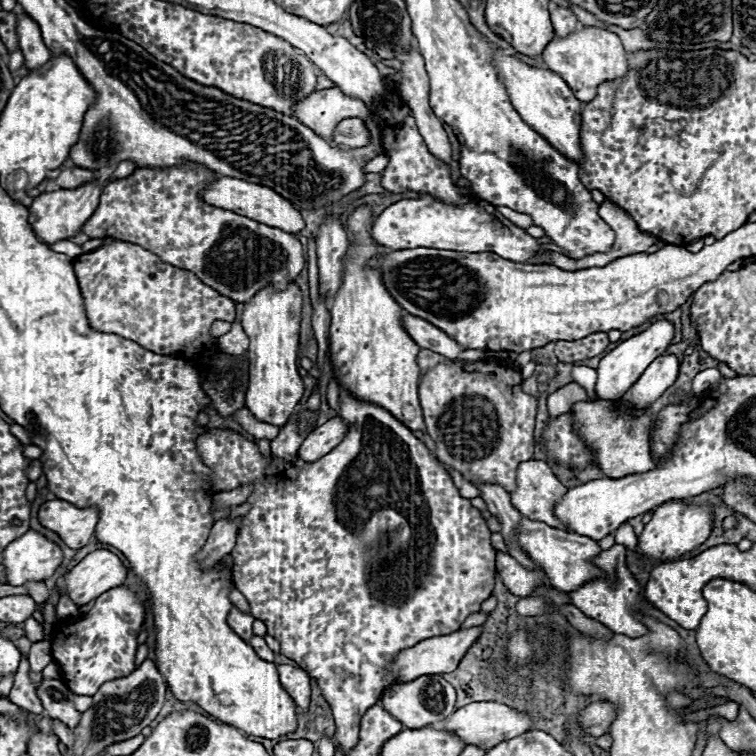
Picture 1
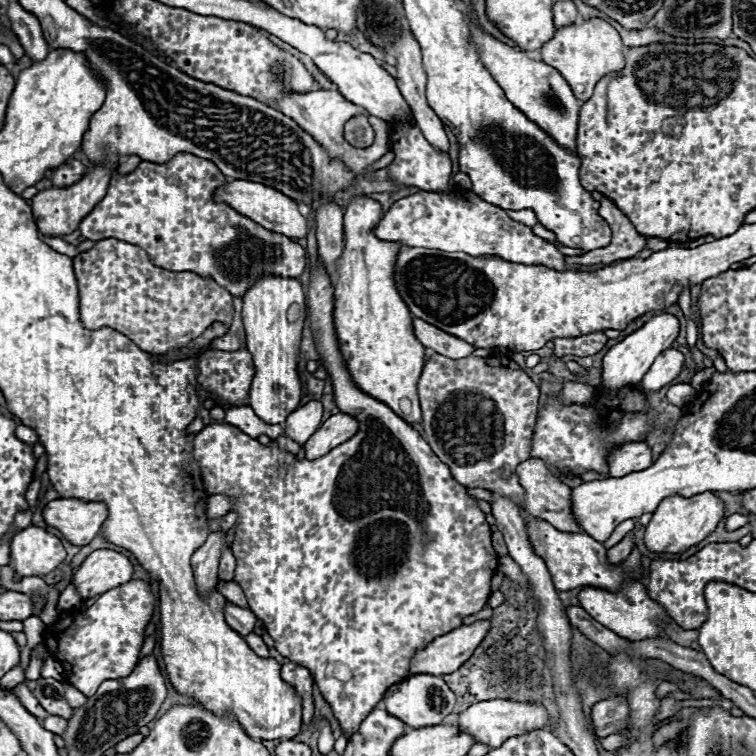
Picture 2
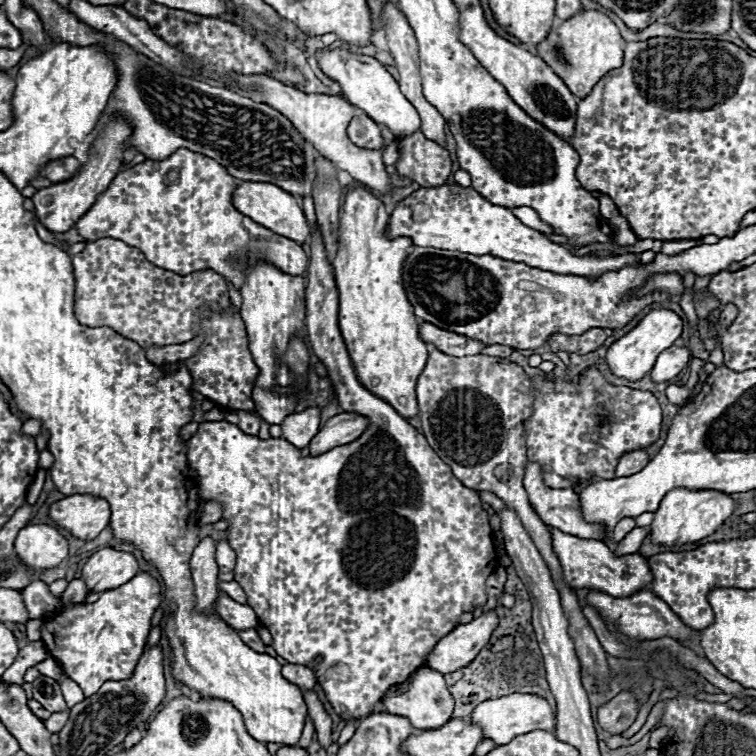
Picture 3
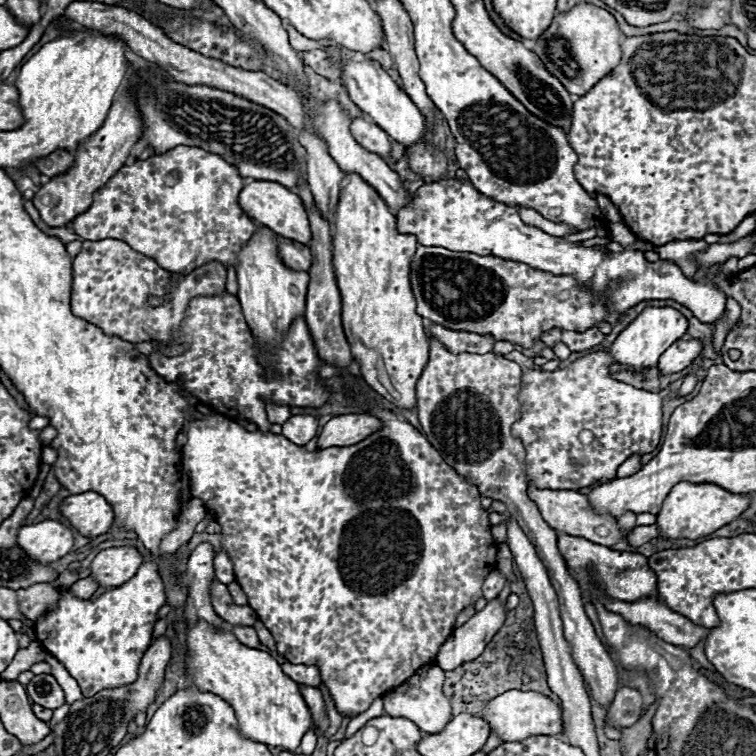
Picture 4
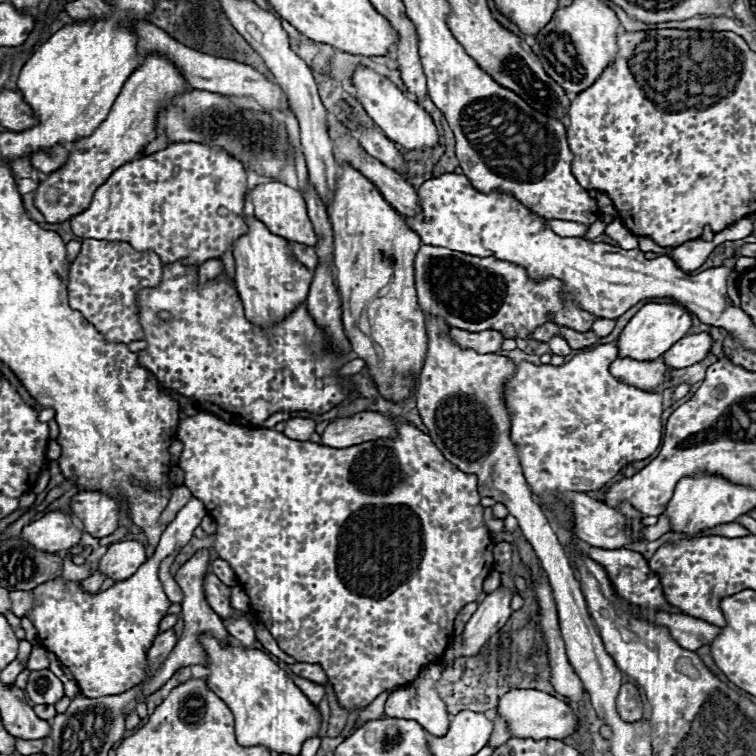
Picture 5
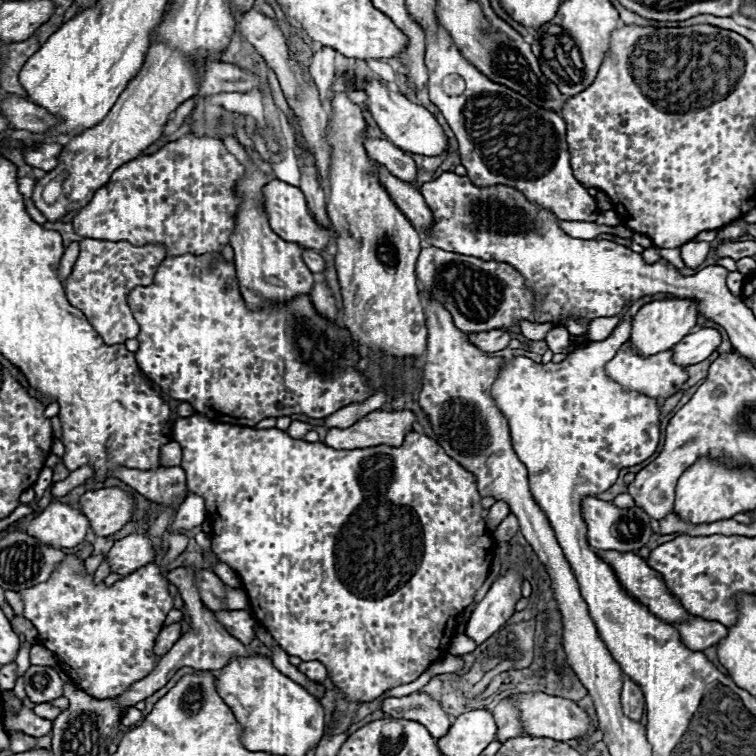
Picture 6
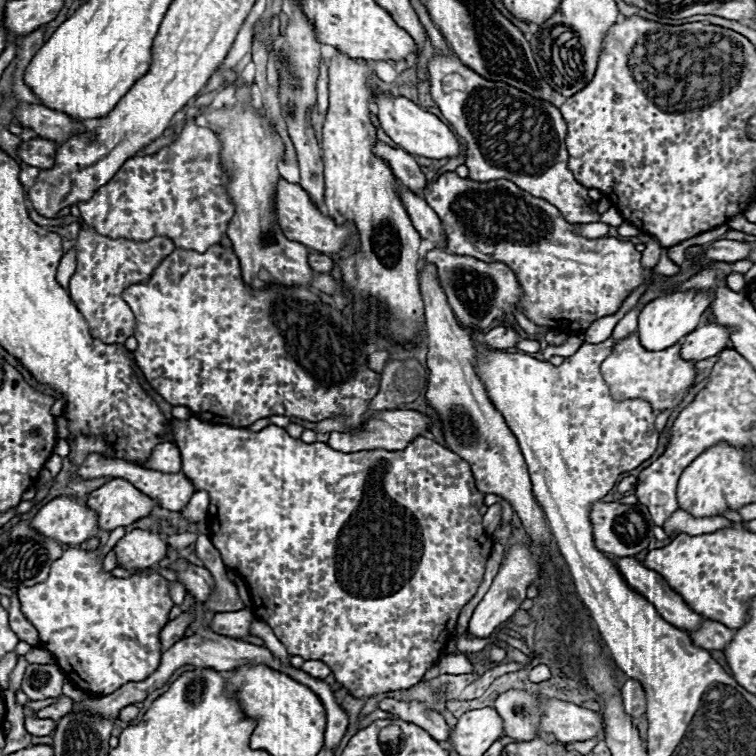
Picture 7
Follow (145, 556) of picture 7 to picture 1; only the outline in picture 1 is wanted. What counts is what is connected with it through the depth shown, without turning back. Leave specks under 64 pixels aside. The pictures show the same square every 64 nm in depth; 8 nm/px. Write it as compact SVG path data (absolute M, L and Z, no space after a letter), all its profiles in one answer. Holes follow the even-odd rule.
M96 550L64 574L62 590L76 606L84 606L106 590L120 586L124 578L126 568L122 560L108 550Z

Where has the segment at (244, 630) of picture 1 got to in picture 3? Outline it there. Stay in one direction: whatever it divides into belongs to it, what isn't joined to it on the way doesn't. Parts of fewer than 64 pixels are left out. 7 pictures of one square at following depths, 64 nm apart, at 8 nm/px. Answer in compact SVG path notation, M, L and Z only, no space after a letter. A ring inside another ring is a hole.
M222 592L216 600L216 610L218 610L220 618L234 630L250 630L250 628L258 626L258 618L256 618L254 610L250 610L250 606L238 604Z

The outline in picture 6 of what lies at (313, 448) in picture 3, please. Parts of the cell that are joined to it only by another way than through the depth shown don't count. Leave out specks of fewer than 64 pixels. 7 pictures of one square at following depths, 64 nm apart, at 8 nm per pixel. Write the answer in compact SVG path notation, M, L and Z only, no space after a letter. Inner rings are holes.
M374 410L360 418L350 428L330 428L324 444L336 450L354 450L362 446L400 446L404 442L406 430L416 422L414 414L408 410L402 412L384 412Z

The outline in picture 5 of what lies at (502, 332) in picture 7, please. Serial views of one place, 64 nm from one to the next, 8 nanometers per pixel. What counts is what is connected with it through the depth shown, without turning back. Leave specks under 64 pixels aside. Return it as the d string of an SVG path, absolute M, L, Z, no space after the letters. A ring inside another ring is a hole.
M452 328L448 334L454 340L454 344L458 344L460 348L470 348L470 350L476 350L480 354L498 352L500 344L504 342L504 338L500 334L494 334L494 330L466 332L466 330L454 330Z

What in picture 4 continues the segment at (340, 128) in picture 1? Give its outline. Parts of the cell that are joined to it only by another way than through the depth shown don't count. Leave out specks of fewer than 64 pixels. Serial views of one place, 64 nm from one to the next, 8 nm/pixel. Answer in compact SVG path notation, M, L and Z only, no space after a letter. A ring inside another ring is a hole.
M354 118L350 124L350 132L362 148L380 156L386 156L390 152L388 134L374 122L368 122L364 118Z

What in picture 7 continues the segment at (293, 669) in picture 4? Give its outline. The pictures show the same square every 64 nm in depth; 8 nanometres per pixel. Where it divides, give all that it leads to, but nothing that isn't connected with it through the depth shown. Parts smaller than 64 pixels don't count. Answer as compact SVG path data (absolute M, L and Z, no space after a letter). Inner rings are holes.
M306 660L300 670L310 674L310 676L314 676L314 678L322 678L322 680L330 674L330 668L324 662L320 662L320 660Z

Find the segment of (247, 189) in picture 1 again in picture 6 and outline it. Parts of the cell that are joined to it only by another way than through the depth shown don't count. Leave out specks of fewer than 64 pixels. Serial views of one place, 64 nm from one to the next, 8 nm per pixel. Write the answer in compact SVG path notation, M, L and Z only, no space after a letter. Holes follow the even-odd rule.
M272 180L270 184L266 184L262 188L262 208L264 208L264 214L268 216L270 228L286 242L296 242L306 248L324 250L334 240L334 234L330 232L330 228L322 228L316 224L316 220L312 218L308 206L306 206L304 194L296 186L290 186L280 180Z

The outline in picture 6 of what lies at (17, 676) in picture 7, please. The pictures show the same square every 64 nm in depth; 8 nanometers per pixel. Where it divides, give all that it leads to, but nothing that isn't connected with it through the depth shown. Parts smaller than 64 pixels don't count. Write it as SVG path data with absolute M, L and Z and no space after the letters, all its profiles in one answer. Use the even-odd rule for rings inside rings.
M24 642L22 648L18 650L18 656L16 656L16 664L18 664L18 676L24 674L28 668L30 668L30 662L28 662L28 652L30 652L30 642Z

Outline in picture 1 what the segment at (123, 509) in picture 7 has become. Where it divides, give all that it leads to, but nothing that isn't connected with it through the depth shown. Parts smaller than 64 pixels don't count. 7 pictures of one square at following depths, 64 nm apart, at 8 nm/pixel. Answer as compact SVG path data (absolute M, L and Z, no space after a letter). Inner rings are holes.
M50 500L40 506L38 522L56 532L66 546L78 550L92 538L98 524L98 512L96 508L76 508L64 500Z

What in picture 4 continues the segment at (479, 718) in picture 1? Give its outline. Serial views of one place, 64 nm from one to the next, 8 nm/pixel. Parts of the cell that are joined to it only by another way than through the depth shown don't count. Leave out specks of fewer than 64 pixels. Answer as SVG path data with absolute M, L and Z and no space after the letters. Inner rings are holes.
M508 690L494 700L490 700L482 712L478 714L482 720L488 722L490 732L496 734L502 742L518 742L518 738L528 738L530 734L546 734L558 736L562 732L562 710L554 704L548 696L538 692L522 692L522 690Z

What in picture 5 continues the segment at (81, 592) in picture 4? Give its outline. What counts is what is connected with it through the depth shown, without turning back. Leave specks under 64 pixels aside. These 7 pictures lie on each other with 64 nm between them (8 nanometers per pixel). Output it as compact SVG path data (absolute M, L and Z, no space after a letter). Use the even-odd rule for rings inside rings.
M94 572L94 574L92 574L92 576L88 576L86 580L82 580L82 582L80 582L80 586L82 586L82 590L84 590L84 592L88 592L88 594L96 594L96 592L100 590L102 582L104 582L104 576L102 576L100 572Z

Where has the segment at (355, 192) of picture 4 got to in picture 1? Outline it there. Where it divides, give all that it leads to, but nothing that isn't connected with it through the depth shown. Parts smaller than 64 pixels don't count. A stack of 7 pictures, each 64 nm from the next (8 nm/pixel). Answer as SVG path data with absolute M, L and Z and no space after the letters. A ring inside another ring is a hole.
M360 206L348 216L348 230L352 234L350 250L356 258L346 260L344 282L332 300L332 326L328 336L328 356L338 384L362 402L376 404L388 410L412 432L424 430L422 408L418 402L418 376L416 356L420 346L402 328L402 308L390 298L388 290L382 286L378 270L366 270L366 262L378 254L386 254L386 248L374 246L370 242L370 222L374 220L372 208ZM410 404L410 413L402 406ZM414 406L414 407L413 407ZM403 414L403 418L402 418Z

